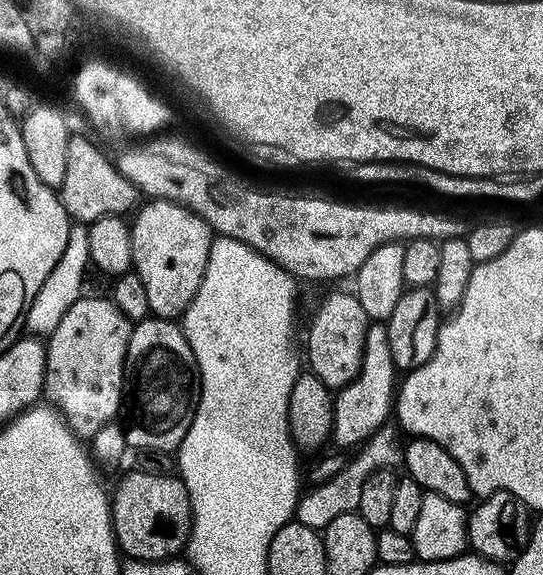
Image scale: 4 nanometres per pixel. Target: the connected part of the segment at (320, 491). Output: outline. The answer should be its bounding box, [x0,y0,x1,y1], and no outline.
[295,425,403,529]

